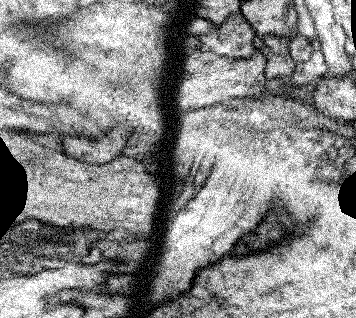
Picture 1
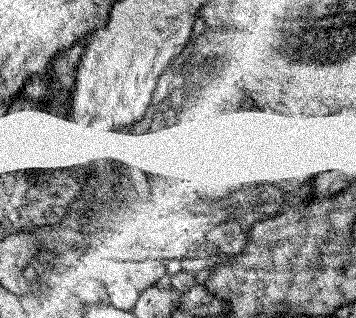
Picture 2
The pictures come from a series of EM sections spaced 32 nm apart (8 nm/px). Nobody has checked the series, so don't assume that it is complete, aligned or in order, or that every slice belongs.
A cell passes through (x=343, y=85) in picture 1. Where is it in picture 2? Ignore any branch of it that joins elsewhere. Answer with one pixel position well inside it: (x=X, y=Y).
(x=4, y=259)

